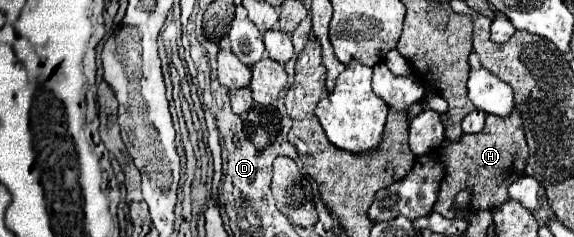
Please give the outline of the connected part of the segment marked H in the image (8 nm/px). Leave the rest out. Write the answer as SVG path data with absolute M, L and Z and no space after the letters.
M514 108L510 116L486 116L486 126L478 134L462 134L460 142L446 142L440 146L440 162L444 164L444 180L440 182L434 212L444 218L456 216L456 194L462 190L472 192L472 208L494 210L510 200L508 188L512 182L526 176L528 144L522 128L520 110Z

